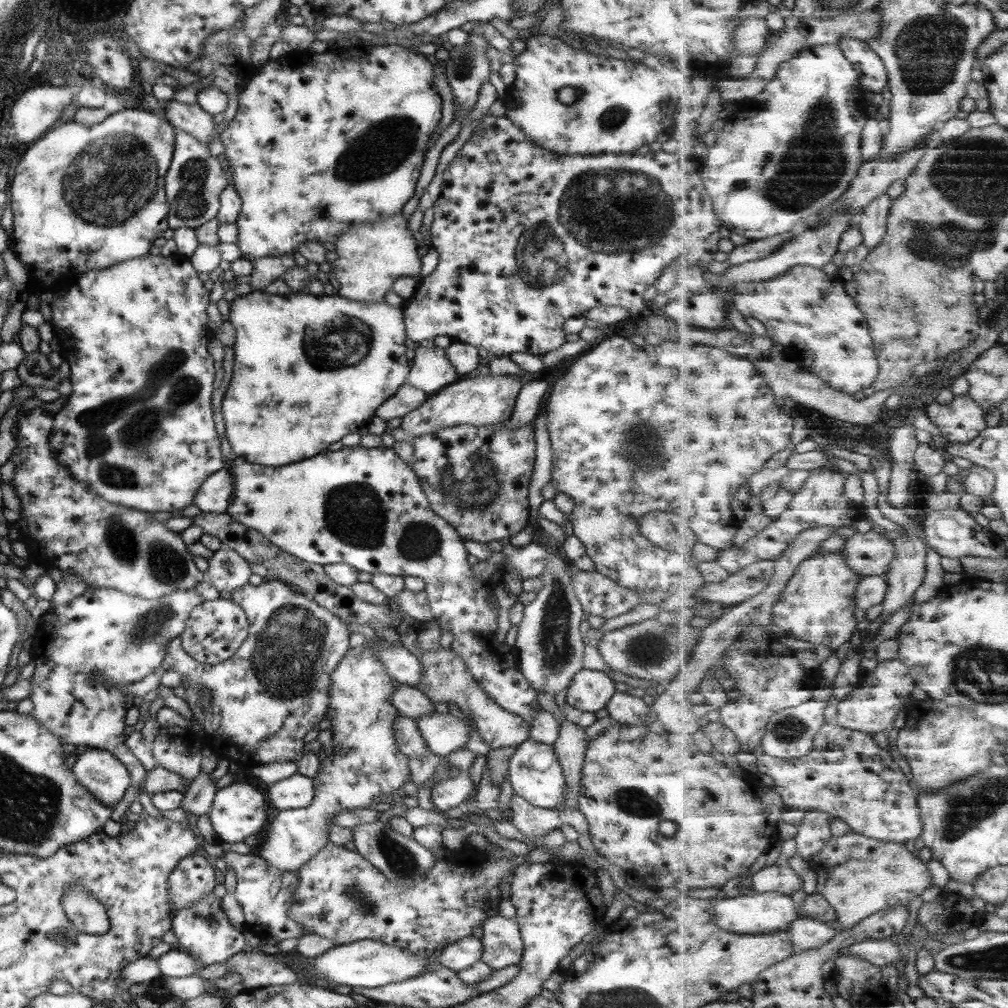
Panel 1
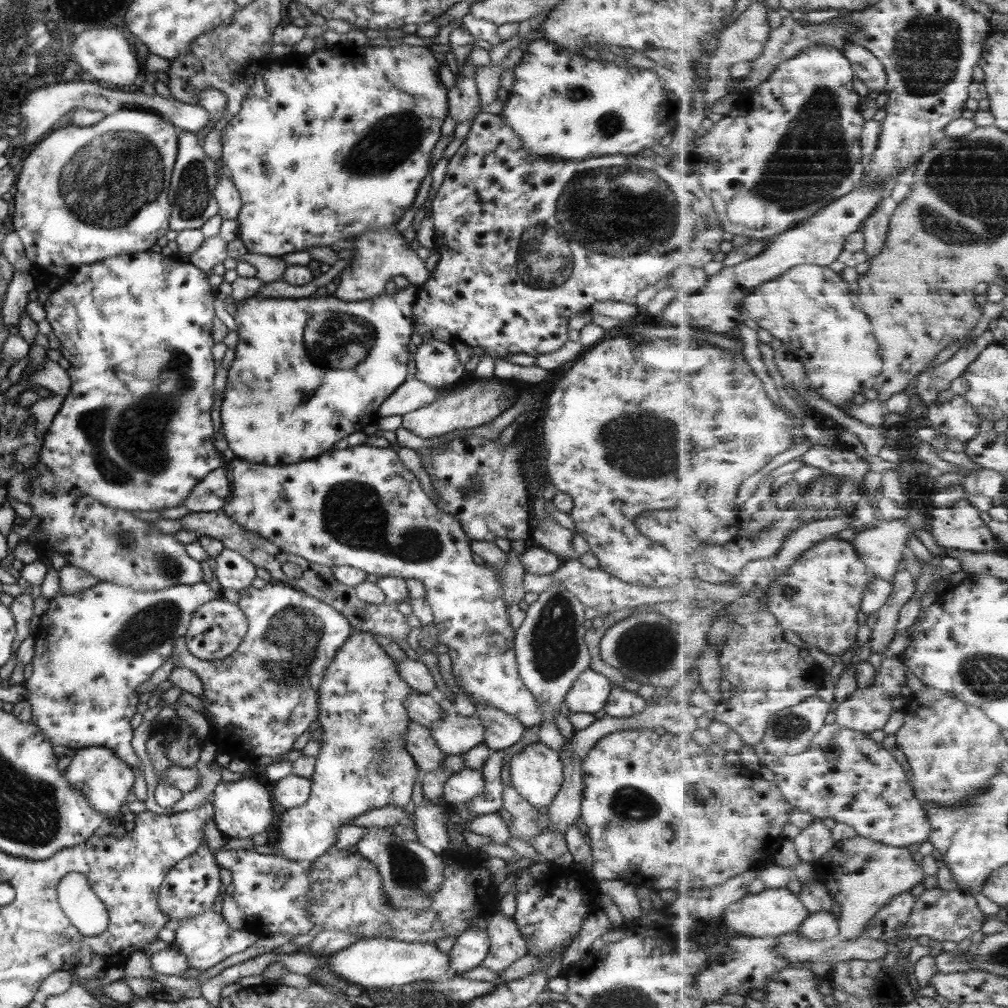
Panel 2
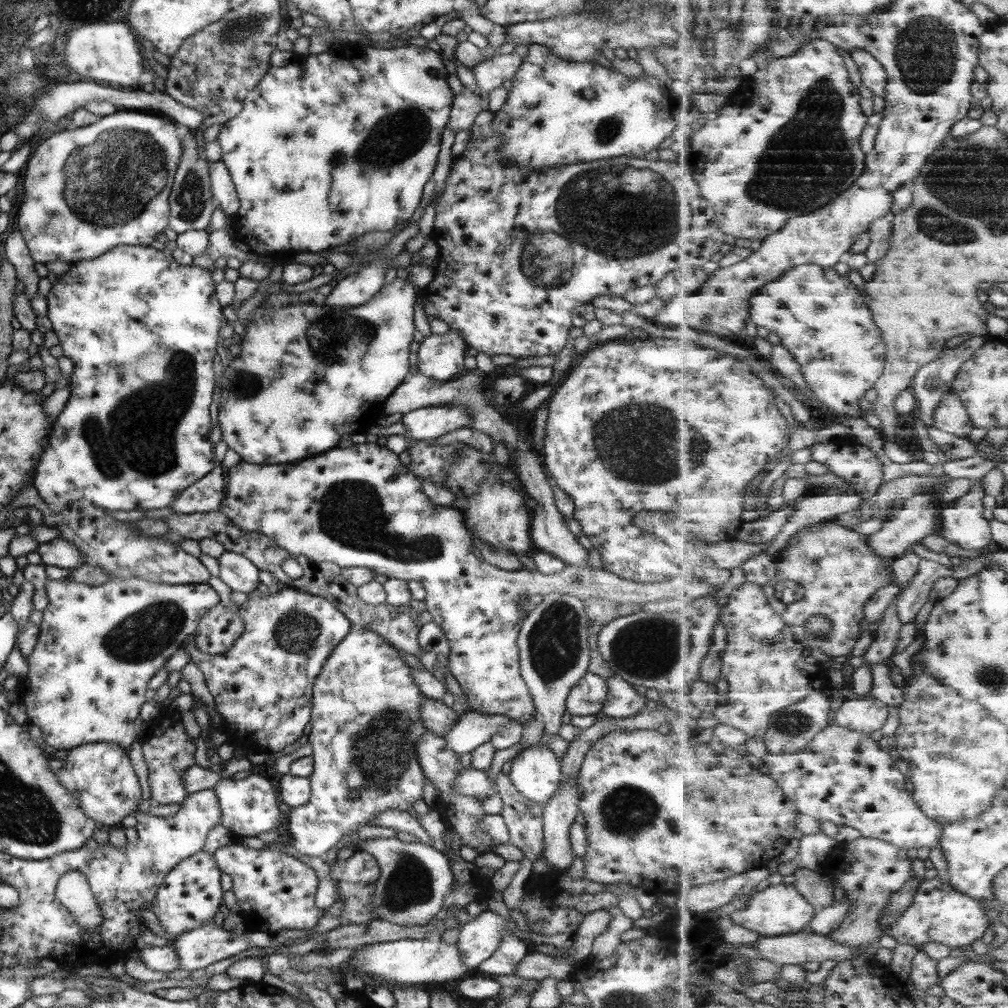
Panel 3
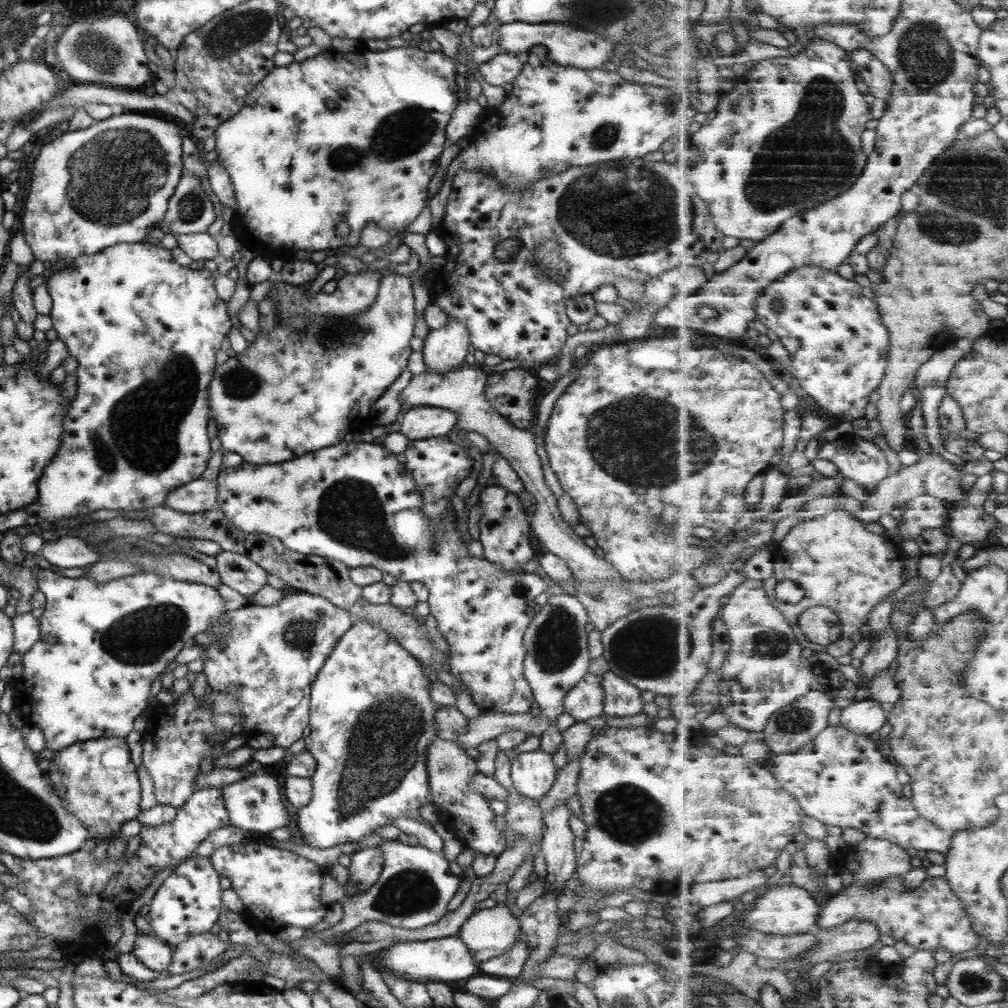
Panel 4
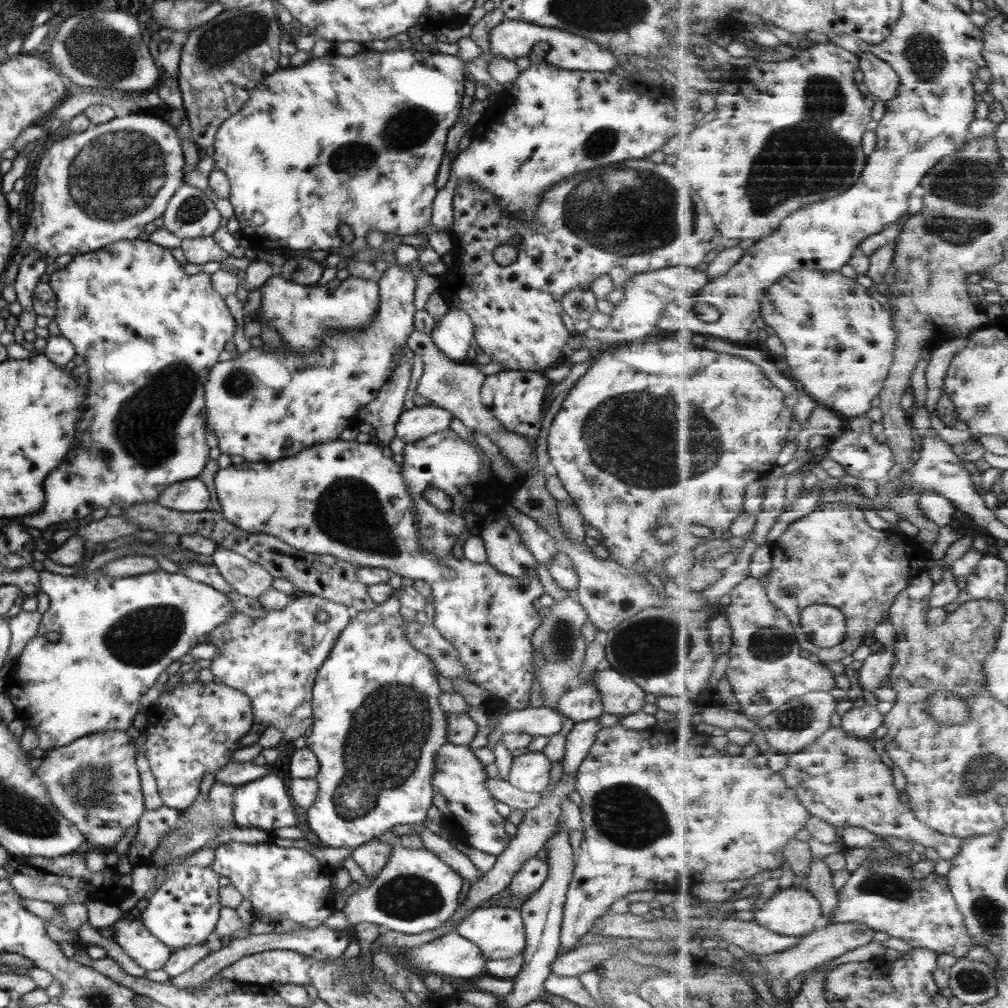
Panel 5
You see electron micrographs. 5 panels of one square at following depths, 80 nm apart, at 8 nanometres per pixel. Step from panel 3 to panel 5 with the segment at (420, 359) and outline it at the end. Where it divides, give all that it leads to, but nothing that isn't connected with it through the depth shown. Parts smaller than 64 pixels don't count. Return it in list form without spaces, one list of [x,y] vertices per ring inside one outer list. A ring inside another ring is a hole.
[[[449,308],[435,322],[435,326],[428,334],[435,348],[451,362],[465,363],[469,342],[473,338],[473,323],[471,319],[456,308]]]

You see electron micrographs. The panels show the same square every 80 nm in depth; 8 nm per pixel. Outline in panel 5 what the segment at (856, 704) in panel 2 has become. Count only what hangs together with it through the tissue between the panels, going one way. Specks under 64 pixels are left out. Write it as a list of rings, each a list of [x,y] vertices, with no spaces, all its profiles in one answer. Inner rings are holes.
[[[863,705],[862,707],[848,707],[842,712],[841,727],[854,737],[866,739],[875,734],[877,728],[884,725],[885,715],[877,710],[877,706]]]

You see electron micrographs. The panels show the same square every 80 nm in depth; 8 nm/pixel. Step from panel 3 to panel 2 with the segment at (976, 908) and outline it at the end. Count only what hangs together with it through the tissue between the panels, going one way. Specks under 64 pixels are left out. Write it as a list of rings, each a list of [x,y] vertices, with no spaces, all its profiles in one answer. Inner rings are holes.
[[[938,886],[925,890],[919,898],[916,899],[915,907],[911,912],[909,922],[905,924],[903,933],[911,936],[913,942],[920,936],[927,936],[939,942],[961,942],[961,940],[970,940],[974,932],[981,931],[981,926],[987,916],[981,912],[977,906],[977,900],[971,894],[957,892],[957,890],[941,890]]]

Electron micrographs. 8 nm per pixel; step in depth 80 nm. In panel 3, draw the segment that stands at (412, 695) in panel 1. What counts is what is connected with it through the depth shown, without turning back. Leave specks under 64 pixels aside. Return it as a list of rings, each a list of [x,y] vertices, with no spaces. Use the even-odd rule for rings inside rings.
[[[425,697],[418,704],[418,715],[423,728],[439,736],[450,729],[457,716],[441,700]]]

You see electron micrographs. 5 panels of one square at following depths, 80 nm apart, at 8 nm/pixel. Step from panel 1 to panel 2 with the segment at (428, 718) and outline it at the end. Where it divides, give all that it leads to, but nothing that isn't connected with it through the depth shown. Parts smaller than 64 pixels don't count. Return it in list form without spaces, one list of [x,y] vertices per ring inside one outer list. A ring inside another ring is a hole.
[[[446,713],[428,726],[430,737],[436,747],[446,755],[460,755],[482,742],[484,731],[480,720],[473,714],[469,717],[459,713]]]

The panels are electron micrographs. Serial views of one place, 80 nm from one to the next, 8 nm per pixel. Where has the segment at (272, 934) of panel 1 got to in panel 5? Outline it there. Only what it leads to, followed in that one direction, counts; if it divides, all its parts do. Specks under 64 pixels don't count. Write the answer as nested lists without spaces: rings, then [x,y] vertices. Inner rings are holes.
[[[272,840],[256,844],[229,841],[229,843],[217,844],[214,848],[211,866],[215,874],[229,879],[231,886],[243,897],[243,900],[249,902],[253,914],[269,917],[274,924],[287,920],[295,925],[313,925],[323,922],[335,912],[334,889],[331,888],[331,874],[334,870],[319,865],[312,854],[301,848],[279,847]]]

